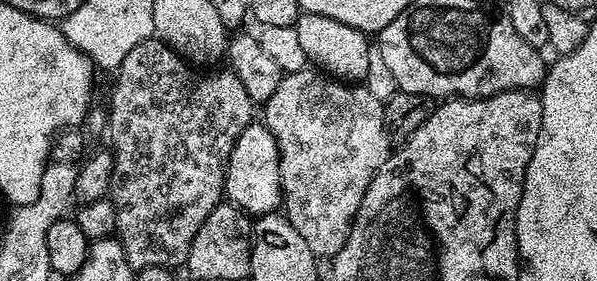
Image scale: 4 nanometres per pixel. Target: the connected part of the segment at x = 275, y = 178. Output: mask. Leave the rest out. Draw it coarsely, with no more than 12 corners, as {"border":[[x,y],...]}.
{"border":[[251,122],[225,170],[224,198],[253,217],[282,206],[277,142]]}

